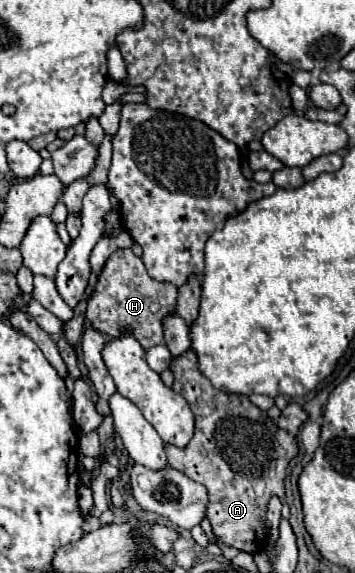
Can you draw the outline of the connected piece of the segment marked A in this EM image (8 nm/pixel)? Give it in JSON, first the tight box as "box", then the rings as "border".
{"box":[166,349,298,553],"border":[[[188,349],[184,355],[176,357],[170,365],[174,373],[174,385],[172,389],[190,403],[194,415],[196,415],[196,433],[186,449],[178,449],[174,445],[166,445],[168,463],[178,469],[180,473],[188,475],[192,481],[202,483],[208,489],[210,503],[208,503],[208,521],[212,523],[214,535],[230,547],[236,547],[238,551],[246,553],[258,553],[266,543],[266,509],[268,501],[272,497],[284,499],[284,477],[288,463],[298,455],[298,441],[288,431],[280,429],[264,411],[256,409],[256,405],[250,403],[246,395],[234,395],[226,393],[222,389],[216,389],[202,373],[196,361],[196,351]]]}

